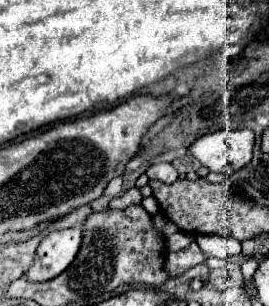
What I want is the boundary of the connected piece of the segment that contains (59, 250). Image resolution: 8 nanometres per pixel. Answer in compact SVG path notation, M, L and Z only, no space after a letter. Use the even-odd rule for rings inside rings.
M81 227L49 233L39 243L35 263L27 269L25 277L29 281L49 281L59 273L63 273L71 265L73 257L79 253L79 247L83 243L81 239L83 239Z

